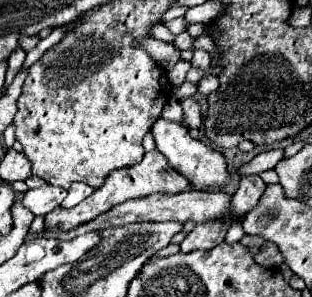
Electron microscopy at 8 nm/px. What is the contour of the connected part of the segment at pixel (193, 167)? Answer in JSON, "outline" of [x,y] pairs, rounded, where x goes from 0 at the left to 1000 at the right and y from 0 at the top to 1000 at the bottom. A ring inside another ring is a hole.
{"outline":[[[510,397],[490,424],[484,424],[484,451],[497,471],[503,505],[542,539],[542,552],[580,579],[625,640],[663,640],[663,633],[708,633],[728,620],[734,606],[734,579],[728,579],[728,545],[715,525],[702,525],[702,512],[676,505],[670,492],[657,492],[651,478],[625,471],[606,458],[606,438],[587,431],[587,418]]]}

